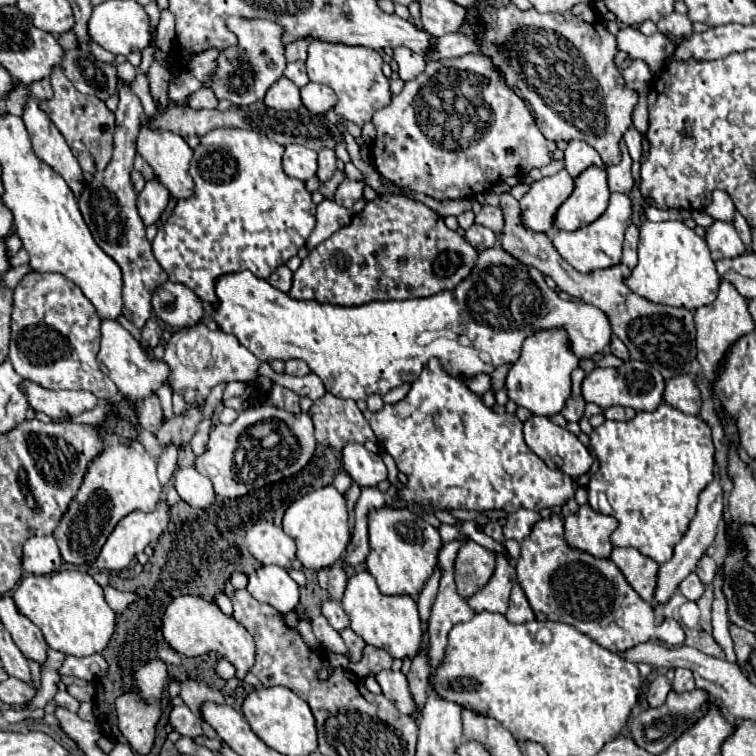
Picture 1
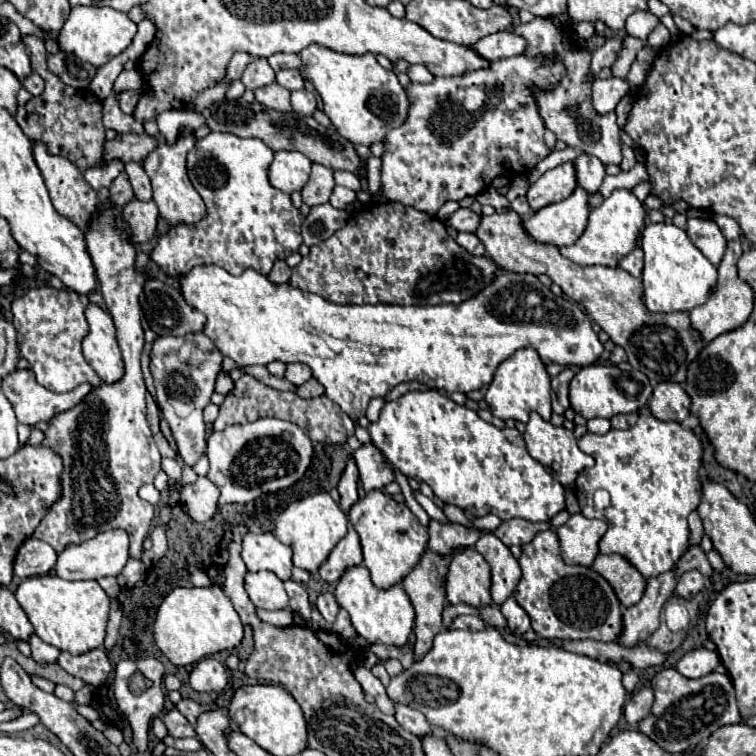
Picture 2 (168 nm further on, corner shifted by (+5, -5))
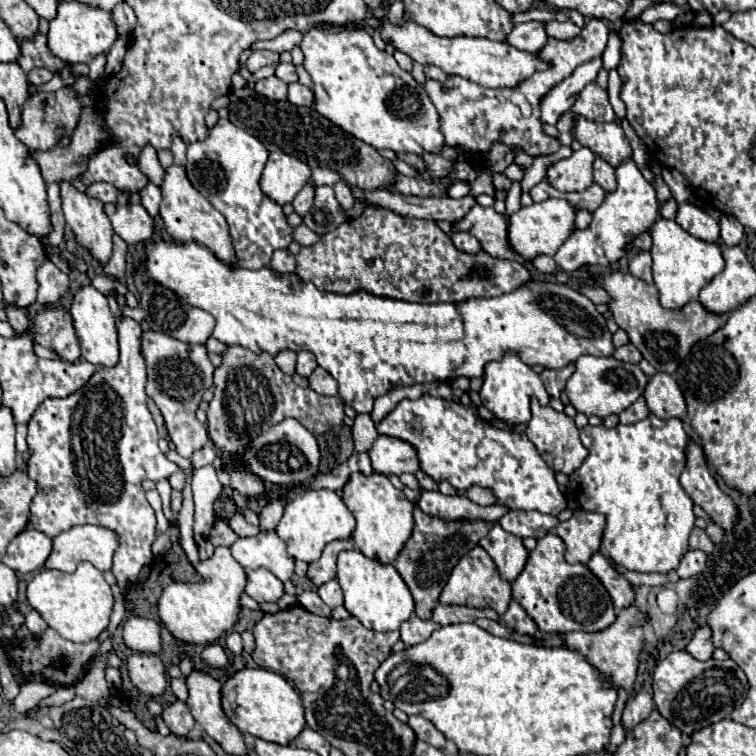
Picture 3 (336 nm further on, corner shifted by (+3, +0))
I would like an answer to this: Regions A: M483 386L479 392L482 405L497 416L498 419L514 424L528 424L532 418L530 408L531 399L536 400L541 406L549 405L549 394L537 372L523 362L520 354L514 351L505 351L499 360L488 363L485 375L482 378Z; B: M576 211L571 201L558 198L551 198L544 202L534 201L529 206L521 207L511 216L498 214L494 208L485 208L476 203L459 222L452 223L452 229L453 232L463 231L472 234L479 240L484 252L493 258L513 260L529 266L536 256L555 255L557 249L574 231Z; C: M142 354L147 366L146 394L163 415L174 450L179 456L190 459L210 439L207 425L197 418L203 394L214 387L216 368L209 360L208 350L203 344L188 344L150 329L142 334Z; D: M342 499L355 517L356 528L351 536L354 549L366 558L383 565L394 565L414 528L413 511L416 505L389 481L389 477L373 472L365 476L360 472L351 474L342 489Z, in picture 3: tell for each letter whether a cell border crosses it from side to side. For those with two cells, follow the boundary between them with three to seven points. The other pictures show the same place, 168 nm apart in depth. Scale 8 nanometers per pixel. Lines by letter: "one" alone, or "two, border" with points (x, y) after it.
A: one
B: two, border (508, 216), (506, 236), (509, 244), (529, 263)
C: one
D: one

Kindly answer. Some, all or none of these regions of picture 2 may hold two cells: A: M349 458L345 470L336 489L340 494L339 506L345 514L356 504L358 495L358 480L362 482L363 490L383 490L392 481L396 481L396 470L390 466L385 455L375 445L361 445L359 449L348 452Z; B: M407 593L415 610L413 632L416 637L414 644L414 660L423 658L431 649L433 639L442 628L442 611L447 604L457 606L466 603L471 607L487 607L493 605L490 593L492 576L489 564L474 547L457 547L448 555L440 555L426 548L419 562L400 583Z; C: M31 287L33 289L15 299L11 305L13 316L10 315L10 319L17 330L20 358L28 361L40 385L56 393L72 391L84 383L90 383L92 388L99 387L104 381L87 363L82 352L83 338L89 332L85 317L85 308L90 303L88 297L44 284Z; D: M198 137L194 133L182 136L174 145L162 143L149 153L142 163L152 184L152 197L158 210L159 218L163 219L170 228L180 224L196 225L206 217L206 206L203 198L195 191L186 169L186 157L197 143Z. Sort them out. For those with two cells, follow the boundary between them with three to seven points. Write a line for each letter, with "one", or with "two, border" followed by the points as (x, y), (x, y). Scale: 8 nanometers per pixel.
A: two, border (354, 451), (353, 459), (356, 462), (360, 479)
B: two, border (466, 548), (458, 552), (448, 564), (445, 578), (445, 600), (448, 603)
C: one
D: one

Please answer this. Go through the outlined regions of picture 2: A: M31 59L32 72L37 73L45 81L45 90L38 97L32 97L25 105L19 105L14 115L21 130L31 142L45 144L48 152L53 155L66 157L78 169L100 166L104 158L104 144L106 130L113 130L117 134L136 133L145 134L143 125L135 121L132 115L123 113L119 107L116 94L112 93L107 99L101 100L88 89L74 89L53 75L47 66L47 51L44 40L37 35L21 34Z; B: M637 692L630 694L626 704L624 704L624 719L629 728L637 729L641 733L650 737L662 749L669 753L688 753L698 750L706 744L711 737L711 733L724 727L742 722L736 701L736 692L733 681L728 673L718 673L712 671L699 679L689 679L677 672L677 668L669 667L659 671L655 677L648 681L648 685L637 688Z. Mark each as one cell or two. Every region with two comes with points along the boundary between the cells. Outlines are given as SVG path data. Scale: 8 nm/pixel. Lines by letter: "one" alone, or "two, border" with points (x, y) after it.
A: two, border (102, 100), (101, 122), (106, 129)
B: two, border (648, 684), (653, 693), (653, 704), (650, 712), (638, 723), (637, 728)

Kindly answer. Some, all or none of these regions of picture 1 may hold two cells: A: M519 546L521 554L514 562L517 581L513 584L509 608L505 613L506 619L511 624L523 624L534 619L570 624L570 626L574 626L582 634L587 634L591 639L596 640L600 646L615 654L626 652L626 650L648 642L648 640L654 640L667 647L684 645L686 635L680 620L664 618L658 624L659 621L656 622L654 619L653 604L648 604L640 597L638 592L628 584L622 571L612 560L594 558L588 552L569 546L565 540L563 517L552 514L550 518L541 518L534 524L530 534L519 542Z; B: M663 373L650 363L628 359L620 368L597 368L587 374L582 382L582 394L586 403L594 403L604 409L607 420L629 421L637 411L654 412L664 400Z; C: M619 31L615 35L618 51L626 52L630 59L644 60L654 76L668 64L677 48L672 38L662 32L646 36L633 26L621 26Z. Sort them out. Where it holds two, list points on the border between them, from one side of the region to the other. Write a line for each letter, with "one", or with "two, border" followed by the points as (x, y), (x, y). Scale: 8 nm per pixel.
A: two, border (516, 581), (521, 587), (535, 618)
B: two, border (604, 410), (611, 405), (624, 405), (636, 411)
C: one

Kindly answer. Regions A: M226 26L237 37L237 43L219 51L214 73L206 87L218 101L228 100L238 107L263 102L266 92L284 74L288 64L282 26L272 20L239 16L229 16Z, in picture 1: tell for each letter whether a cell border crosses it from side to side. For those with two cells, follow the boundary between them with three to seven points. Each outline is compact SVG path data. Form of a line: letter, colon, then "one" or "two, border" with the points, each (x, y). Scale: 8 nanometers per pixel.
A: one

